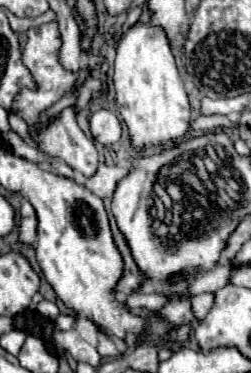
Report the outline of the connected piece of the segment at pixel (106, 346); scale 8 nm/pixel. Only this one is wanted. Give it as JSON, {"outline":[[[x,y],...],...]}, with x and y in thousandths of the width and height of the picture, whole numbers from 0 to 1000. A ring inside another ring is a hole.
{"outline":[[[394,890],[394,949],[402,949],[402,954],[466,954],[466,949],[482,949],[482,944],[458,933],[450,912],[442,912],[434,901],[418,901],[410,890]]]}

